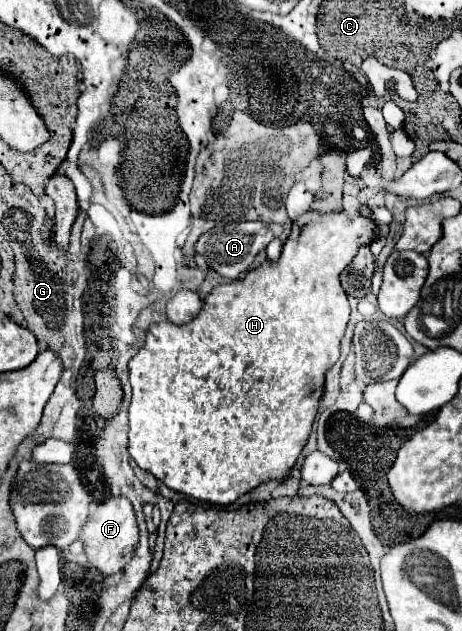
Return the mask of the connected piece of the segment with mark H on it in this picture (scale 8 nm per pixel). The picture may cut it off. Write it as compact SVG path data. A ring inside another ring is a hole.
M305 212L293 222L291 236L287 238L281 258L275 264L263 262L259 268L247 272L243 280L213 288L211 294L205 296L205 306L201 308L201 312L185 326L177 326L171 322L151 324L151 328L147 330L145 346L129 362L129 382L133 388L133 398L129 406L129 454L139 464L139 468L151 472L157 480L161 480L171 490L189 494L197 500L215 502L215 504L231 504L239 496L247 494L249 490L257 488L267 480L285 478L309 438L311 424L315 420L319 400L325 390L325 374L339 358L339 342L343 338L351 314L345 290L339 284L339 274L351 262L357 248L371 244L373 240L375 240L375 232L371 224L361 216L349 218L345 212L329 212L329 214Z

